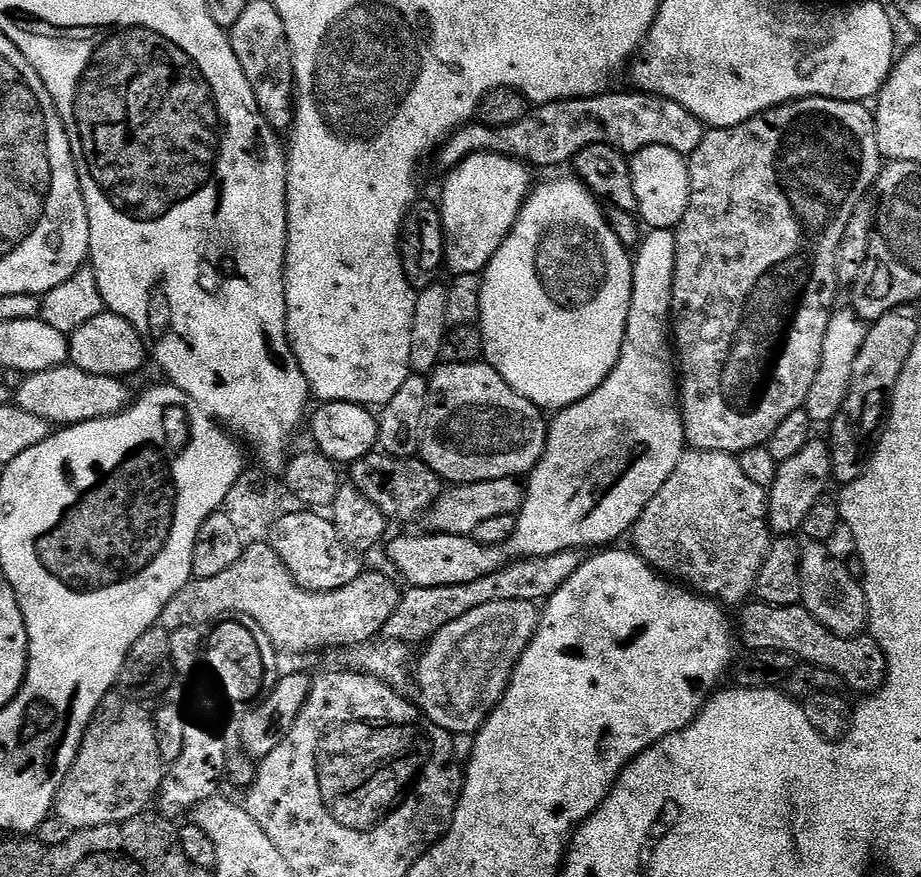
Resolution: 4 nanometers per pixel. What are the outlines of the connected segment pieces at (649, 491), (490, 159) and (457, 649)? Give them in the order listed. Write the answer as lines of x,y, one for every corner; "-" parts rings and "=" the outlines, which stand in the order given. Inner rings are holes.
653,228
647,234
649,236
641,242
640,249
634,252
632,301
630,302
630,314
626,318
626,334
618,362
612,373
604,379
602,386
598,386
598,390
594,390
574,406
560,409
551,417
546,450
542,454
538,466
527,477
523,504
514,520
516,521
516,529
513,530
512,537
509,538
508,545
504,548
508,558
546,557
572,549
587,550
586,548
592,548
588,550
600,550
605,546
615,545
619,541
616,540
619,536
627,537
631,533
632,527
635,526
642,514
642,510
646,510
646,506
650,506
650,498
654,498
654,494
658,494
658,490
662,490
666,478
670,478
670,474
674,474
678,462
685,454
684,414
680,410
678,364
674,359
674,344
672,341
674,336
672,331
672,291
674,290
674,270
676,269
676,234
671,228
=
473,151
471,155
449,174
448,181
444,184
444,193
440,196
440,204
438,203
442,225
442,260
447,271
448,268
452,271
453,277
483,273
516,225
518,214
528,199
530,185
533,183
533,173
527,163
511,156
501,156
499,152
=
496,600
449,620
433,633
420,652
425,659
419,675
421,699
429,716
447,728
472,728
476,720
487,720
508,686
516,661
532,641
537,623
535,603
-
452,716
460,716
460,720
452,720

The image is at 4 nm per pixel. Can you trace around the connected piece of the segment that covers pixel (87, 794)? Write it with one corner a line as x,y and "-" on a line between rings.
116,695
100,701
84,730
84,739
80,741
72,767
60,780
54,806
70,802
70,825
97,828
120,824
141,815
147,809
144,807
153,803
160,788
162,759
155,738
156,729
153,724
144,724
144,720
128,708
131,699

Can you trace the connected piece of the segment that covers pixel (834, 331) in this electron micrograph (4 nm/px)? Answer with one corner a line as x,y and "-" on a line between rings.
852,310
833,311
832,320
826,330
826,338
822,342
822,358
818,366
818,374
810,386
810,394
804,399
803,409
813,425
831,425
846,402
846,394
850,390
850,382
854,378
854,362
858,362
858,354
862,350
864,340
868,337
868,328
863,320

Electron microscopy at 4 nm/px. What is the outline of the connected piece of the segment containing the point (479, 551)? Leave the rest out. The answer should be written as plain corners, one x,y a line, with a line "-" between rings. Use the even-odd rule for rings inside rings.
425,535
396,536
388,544
388,556
393,566
400,571
405,585
418,588
471,584
493,575
502,566
498,549
482,546
469,535

